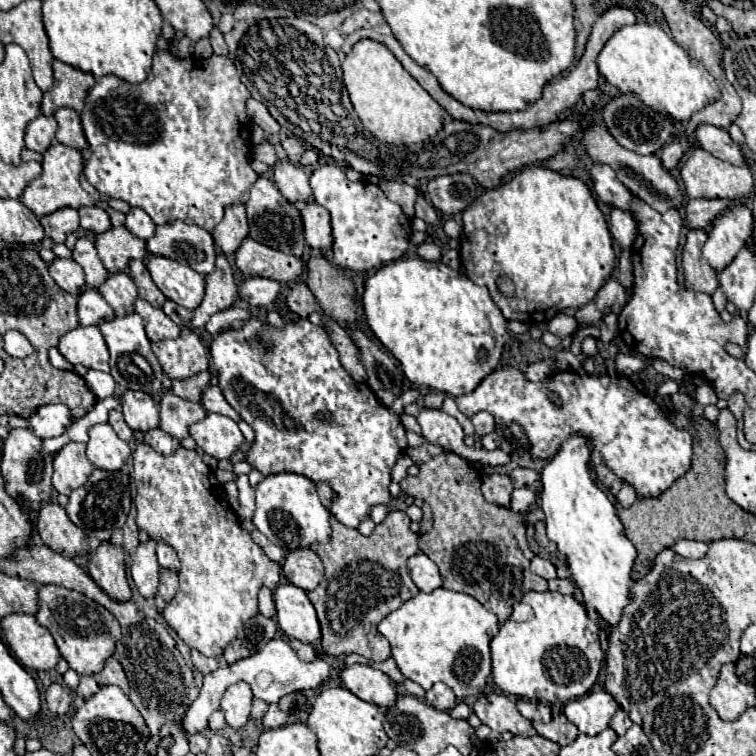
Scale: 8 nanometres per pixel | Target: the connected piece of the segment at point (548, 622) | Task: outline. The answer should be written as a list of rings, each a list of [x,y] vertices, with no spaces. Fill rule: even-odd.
[[[529,591],[515,603],[507,623],[491,639],[491,679],[503,693],[529,701],[577,699],[593,687],[605,659],[599,630],[575,597]]]

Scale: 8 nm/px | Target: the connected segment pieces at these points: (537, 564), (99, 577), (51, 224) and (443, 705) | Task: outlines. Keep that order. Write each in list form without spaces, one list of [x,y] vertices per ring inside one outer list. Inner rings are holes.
[[[533,557],[533,561],[531,561],[531,571],[533,571],[535,575],[543,577],[543,579],[553,579],[553,577],[557,577],[557,575],[555,575],[555,565],[553,565],[551,561],[543,559],[543,557]]]
[[[101,541],[99,547],[89,557],[87,571],[111,599],[115,601],[131,599],[131,587],[125,577],[125,549],[121,545]]]
[[[65,207],[65,209],[59,209],[51,215],[41,217],[41,225],[43,225],[45,233],[55,243],[65,243],[67,235],[79,229],[79,213],[77,213],[77,209]]]
[[[435,683],[427,693],[425,693],[425,703],[429,703],[435,709],[449,711],[457,705],[455,693],[445,685],[445,683]]]

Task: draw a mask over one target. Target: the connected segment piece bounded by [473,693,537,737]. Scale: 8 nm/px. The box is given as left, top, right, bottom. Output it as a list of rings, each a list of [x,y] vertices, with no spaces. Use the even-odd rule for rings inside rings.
[[[501,693],[483,695],[473,705],[473,711],[481,719],[481,723],[489,725],[497,733],[511,731],[513,735],[523,735],[523,737],[533,737],[537,733],[531,721],[517,711],[515,701],[511,701],[507,695]]]

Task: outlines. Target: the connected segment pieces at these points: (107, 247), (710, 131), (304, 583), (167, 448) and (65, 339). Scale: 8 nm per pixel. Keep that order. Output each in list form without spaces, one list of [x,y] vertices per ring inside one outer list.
[[[113,227],[101,235],[95,235],[95,247],[105,269],[113,275],[127,271],[131,259],[147,259],[147,245],[143,239],[137,239],[125,227]]]
[[[701,125],[695,131],[695,143],[709,153],[713,153],[717,159],[723,159],[731,165],[743,165],[749,167],[747,157],[743,155],[741,147],[729,137],[727,129],[719,129],[713,125]]]
[[[297,549],[285,557],[283,575],[289,583],[313,591],[323,579],[323,563],[311,549]]]
[[[151,429],[145,433],[145,443],[151,445],[157,453],[161,455],[171,455],[173,451],[177,451],[181,447],[181,443],[177,439],[173,439],[171,435],[167,435],[161,429]]]
[[[77,327],[65,333],[59,341],[59,351],[73,365],[109,371],[109,351],[103,335],[99,335],[99,327]]]

